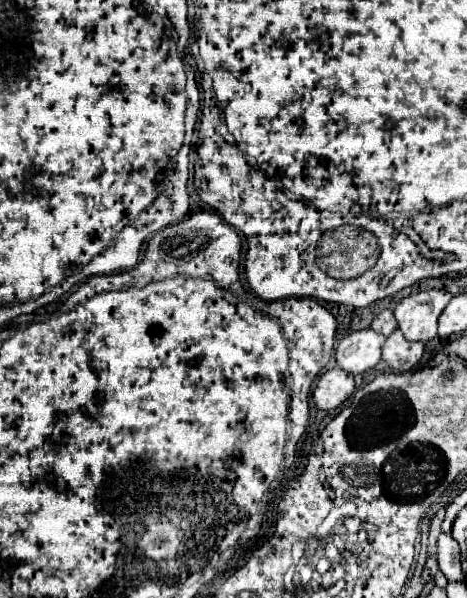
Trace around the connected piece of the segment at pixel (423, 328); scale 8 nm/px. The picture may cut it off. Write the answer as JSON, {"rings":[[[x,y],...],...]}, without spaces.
{"rings":[[[429,289],[409,295],[395,307],[395,319],[407,341],[429,341],[437,335],[437,319],[451,301],[451,293]]]}

